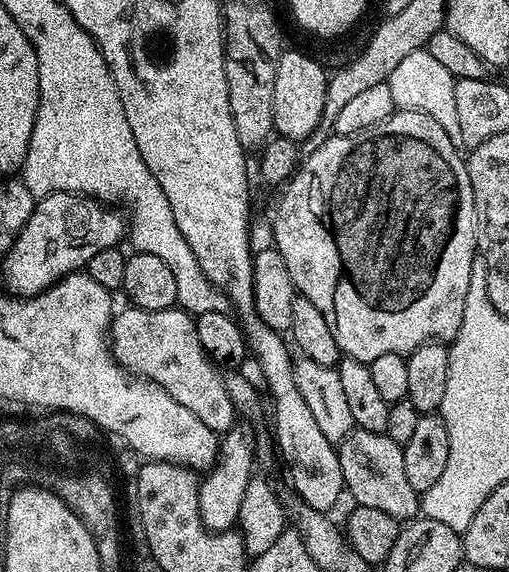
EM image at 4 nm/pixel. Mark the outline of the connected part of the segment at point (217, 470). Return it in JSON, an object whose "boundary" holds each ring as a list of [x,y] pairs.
{"boundary":[[[234,423],[231,431],[220,437],[217,460],[199,483],[199,518],[209,532],[227,532],[238,523],[247,484],[255,476],[255,439],[250,425]]]}

